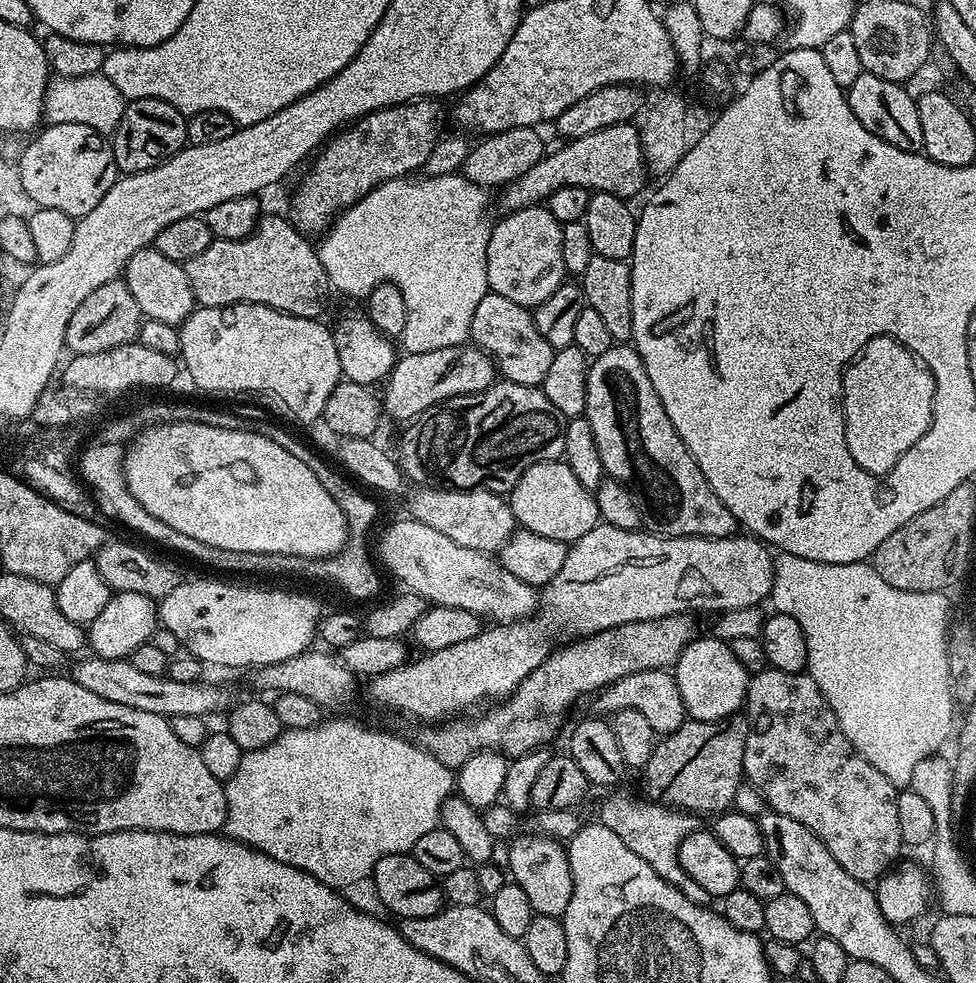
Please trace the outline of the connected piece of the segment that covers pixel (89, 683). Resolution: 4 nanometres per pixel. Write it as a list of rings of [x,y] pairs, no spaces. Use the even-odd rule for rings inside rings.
[[[95,654],[89,655],[89,660],[80,660],[76,664],[76,669],[70,672],[71,679],[78,682],[78,686],[86,686],[86,690],[94,690],[98,698],[106,698],[106,702],[118,702],[122,706],[134,706],[134,710],[146,710],[150,714],[159,716],[181,716],[182,714],[194,714],[212,718],[215,712],[227,713],[233,707],[232,692],[228,688],[223,688],[220,684],[204,684],[205,682],[174,682],[167,674],[155,676],[145,674],[143,670],[137,670],[131,659],[126,660],[103,660]]]

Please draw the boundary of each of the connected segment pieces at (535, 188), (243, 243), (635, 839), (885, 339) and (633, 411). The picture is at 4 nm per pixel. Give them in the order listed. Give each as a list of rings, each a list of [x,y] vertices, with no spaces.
[[[635,123],[606,126],[602,130],[594,130],[594,134],[586,134],[586,138],[569,140],[561,145],[557,152],[549,151],[534,166],[530,166],[526,174],[504,185],[502,195],[508,212],[543,205],[548,195],[561,186],[578,186],[592,192],[609,192],[615,196],[633,198],[643,190],[644,179],[649,179],[640,129]]]
[[[261,215],[260,221],[256,224],[256,231],[251,232],[246,238],[241,240],[218,240],[213,239],[210,246],[206,246],[206,250],[202,250],[202,254],[198,254],[198,258],[190,258],[183,265],[186,270],[186,278],[190,278],[190,290],[194,290],[194,298],[197,305],[201,308],[221,308],[222,306],[230,306],[231,304],[261,304],[262,306],[270,306],[279,312],[285,312],[291,316],[298,318],[310,318],[315,320],[323,317],[324,307],[328,304],[328,292],[330,293],[330,285],[326,278],[326,270],[320,261],[319,251],[314,247],[313,241],[300,232],[292,225],[291,219],[280,216]]]
[[[632,796],[610,797],[600,808],[599,823],[614,830],[614,834],[618,834],[618,838],[622,838],[622,842],[626,842],[626,846],[638,854],[638,858],[644,859],[653,870],[658,870],[658,874],[666,878],[670,886],[686,894],[690,902],[707,905],[710,898],[706,890],[702,890],[702,886],[698,886],[698,882],[694,882],[694,878],[690,878],[690,874],[686,874],[678,862],[678,846],[682,846],[682,842],[697,831],[697,817],[684,810],[673,810],[644,798],[639,799],[635,800]]]
[[[876,336],[848,364],[844,370],[844,397],[846,402],[854,406],[864,404],[868,412],[876,408],[876,404],[884,404],[888,413],[885,414],[884,420],[880,416],[868,416],[864,420],[864,425],[860,425],[857,413],[851,412],[848,416],[848,442],[850,446],[857,446],[861,439],[869,440],[872,444],[880,444],[885,440],[886,443],[892,444],[892,457],[890,460],[866,460],[859,459],[859,468],[872,473],[873,476],[881,478],[890,475],[896,466],[896,461],[906,454],[908,444],[905,441],[896,440],[892,432],[884,429],[884,424],[888,428],[896,428],[900,424],[900,419],[908,420],[915,410],[916,404],[916,424],[920,432],[930,430],[932,413],[936,402],[936,383],[932,377],[932,371],[924,367],[924,363],[916,358],[904,344],[899,344],[893,336]]]
[[[613,346],[589,363],[584,415],[594,430],[605,473],[631,492],[647,531],[657,536],[706,538],[726,538],[737,531],[734,514],[714,494],[686,442],[674,430],[635,347]]]

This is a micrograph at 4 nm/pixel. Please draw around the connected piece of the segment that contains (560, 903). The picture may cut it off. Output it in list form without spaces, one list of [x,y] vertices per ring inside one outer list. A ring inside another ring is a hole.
[[[543,834],[517,835],[508,845],[506,868],[515,884],[522,886],[535,915],[563,917],[572,897],[572,875],[568,850],[561,841],[553,840],[552,837]]]

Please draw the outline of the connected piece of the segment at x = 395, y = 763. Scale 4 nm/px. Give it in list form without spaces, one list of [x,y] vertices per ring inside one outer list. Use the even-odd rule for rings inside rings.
[[[332,720],[321,722],[309,728],[290,728],[281,731],[280,737],[270,746],[262,746],[262,750],[246,752],[238,764],[238,770],[224,784],[226,794],[226,822],[223,831],[229,840],[237,840],[239,844],[250,846],[278,862],[286,862],[286,866],[294,866],[322,882],[326,886],[337,890],[352,888],[355,884],[360,884],[369,879],[373,866],[378,862],[378,858],[389,856],[395,852],[405,854],[411,853],[414,842],[422,838],[422,834],[430,834],[440,824],[440,811],[446,802],[446,798],[454,792],[454,772],[434,754],[430,754],[419,743],[411,744],[408,740],[403,740],[400,736],[395,736],[392,732],[379,732],[376,728],[363,728],[360,724],[355,724],[352,720]]]

